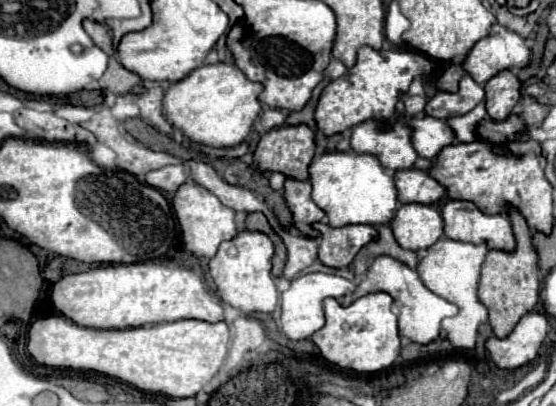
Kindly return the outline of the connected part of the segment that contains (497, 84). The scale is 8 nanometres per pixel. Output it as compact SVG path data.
M500 71L494 75L486 85L486 109L490 119L506 121L508 115L514 111L516 103L520 101L522 81L512 71Z

